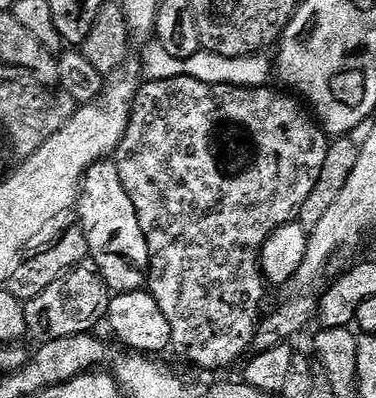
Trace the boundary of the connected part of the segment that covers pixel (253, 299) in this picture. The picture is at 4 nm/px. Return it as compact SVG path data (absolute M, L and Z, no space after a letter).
M192 78L146 80L142 84L143 86L137 87L134 105L130 108L128 126L118 145L116 158L124 192L128 192L128 200L132 200L136 208L136 216L140 220L140 228L148 244L148 289L156 304L160 304L160 312L164 312L168 328L172 328L170 345L173 353L178 353L184 361L191 362L202 370L222 370L225 366L232 365L237 358L245 359L251 349L254 331L264 314L262 301L266 298L266 290L268 291L268 283L262 276L262 246L268 240L268 236L276 232L276 228L297 219L298 209L302 207L304 200L308 200L312 188L316 188L316 180L320 180L320 168L324 168L324 160L328 160L331 139L307 113L297 97L289 98L278 90L270 90L269 85L254 89L213 86Z

